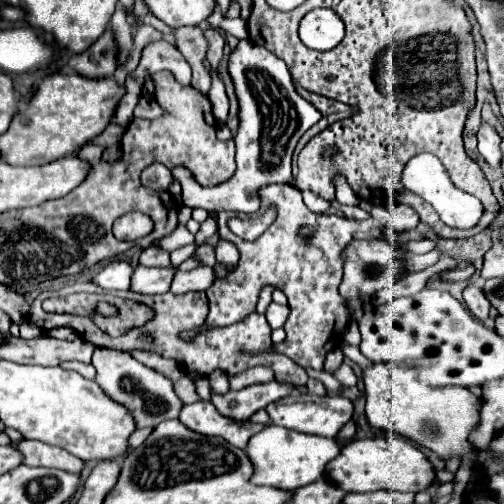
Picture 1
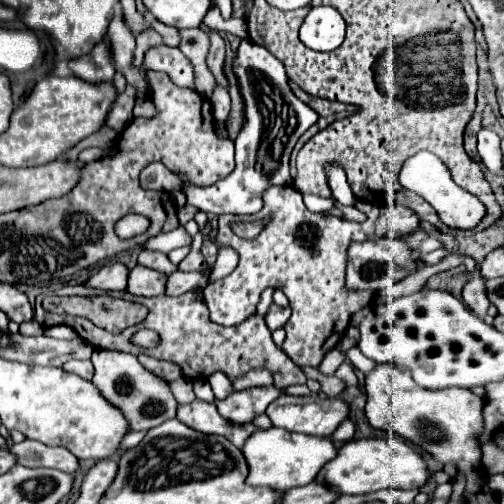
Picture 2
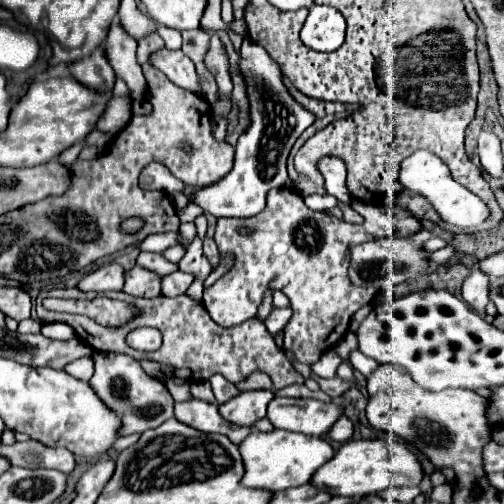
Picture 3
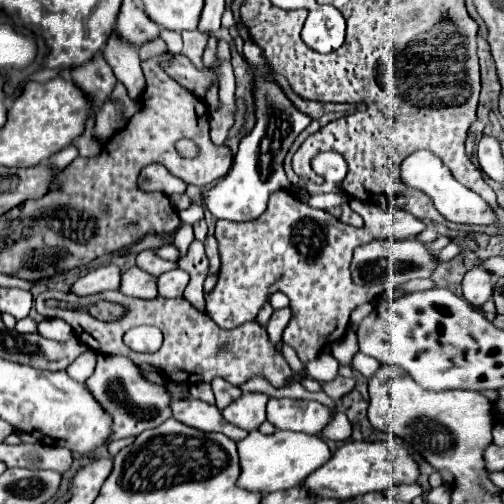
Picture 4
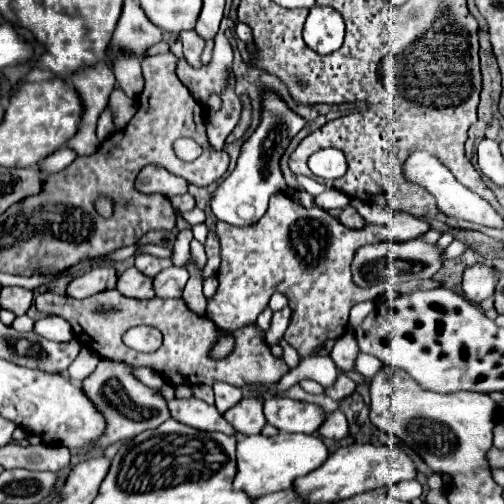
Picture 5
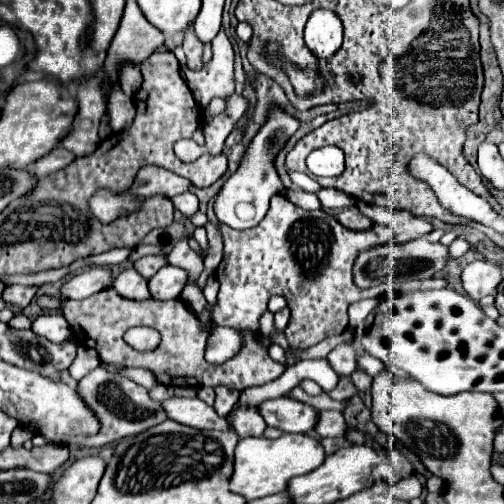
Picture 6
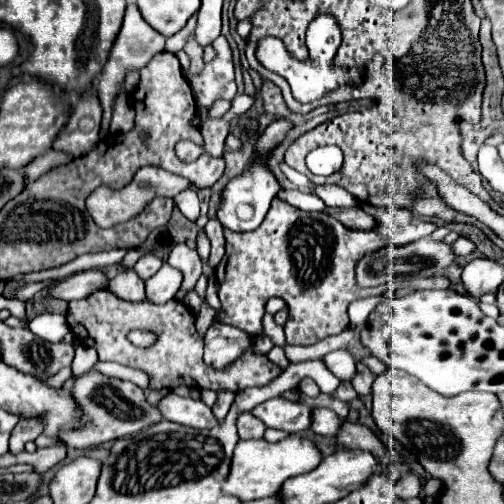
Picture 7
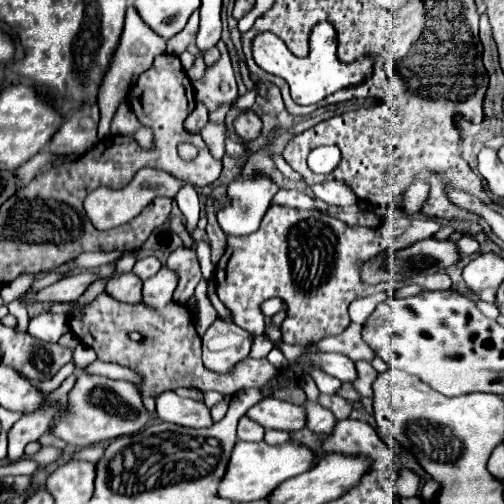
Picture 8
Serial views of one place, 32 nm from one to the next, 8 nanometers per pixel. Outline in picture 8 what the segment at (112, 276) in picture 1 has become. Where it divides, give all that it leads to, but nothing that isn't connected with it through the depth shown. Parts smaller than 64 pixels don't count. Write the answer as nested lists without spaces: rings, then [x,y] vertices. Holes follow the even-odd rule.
[[[74,272],[62,280],[58,280],[56,284],[40,290],[40,292],[32,292],[28,294],[24,300],[24,304],[32,304],[32,302],[72,302],[78,300],[92,282],[96,282],[100,276],[94,272]]]

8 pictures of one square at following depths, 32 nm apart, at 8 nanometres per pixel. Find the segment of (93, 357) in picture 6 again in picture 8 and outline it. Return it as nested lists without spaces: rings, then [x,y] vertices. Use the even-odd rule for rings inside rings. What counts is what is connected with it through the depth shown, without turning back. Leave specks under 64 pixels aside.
[[[78,344],[74,348],[74,372],[84,372],[86,366],[90,366],[96,360],[96,352],[84,344]]]

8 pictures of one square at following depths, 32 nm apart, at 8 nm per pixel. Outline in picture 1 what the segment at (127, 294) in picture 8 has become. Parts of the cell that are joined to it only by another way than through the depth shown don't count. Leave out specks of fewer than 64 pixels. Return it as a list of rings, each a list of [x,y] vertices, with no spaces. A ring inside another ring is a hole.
[[[136,266],[136,272],[132,276],[132,290],[140,294],[164,294],[170,290],[176,270],[178,270],[176,266],[170,268]]]

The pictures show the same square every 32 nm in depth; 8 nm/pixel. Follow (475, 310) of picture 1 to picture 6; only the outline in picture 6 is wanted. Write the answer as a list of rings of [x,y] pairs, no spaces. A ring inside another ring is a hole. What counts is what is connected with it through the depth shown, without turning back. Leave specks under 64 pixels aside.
[[[476,260],[468,264],[462,272],[464,292],[476,302],[482,300],[484,296],[494,294],[500,280],[502,280],[502,268],[486,260]]]

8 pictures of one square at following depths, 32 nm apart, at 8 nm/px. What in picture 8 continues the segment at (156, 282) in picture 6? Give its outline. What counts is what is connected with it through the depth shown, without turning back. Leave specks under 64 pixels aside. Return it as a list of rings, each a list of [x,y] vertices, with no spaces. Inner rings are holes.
[[[162,266],[158,274],[144,282],[144,304],[152,308],[162,308],[172,300],[172,294],[178,286],[178,274],[168,266]]]

